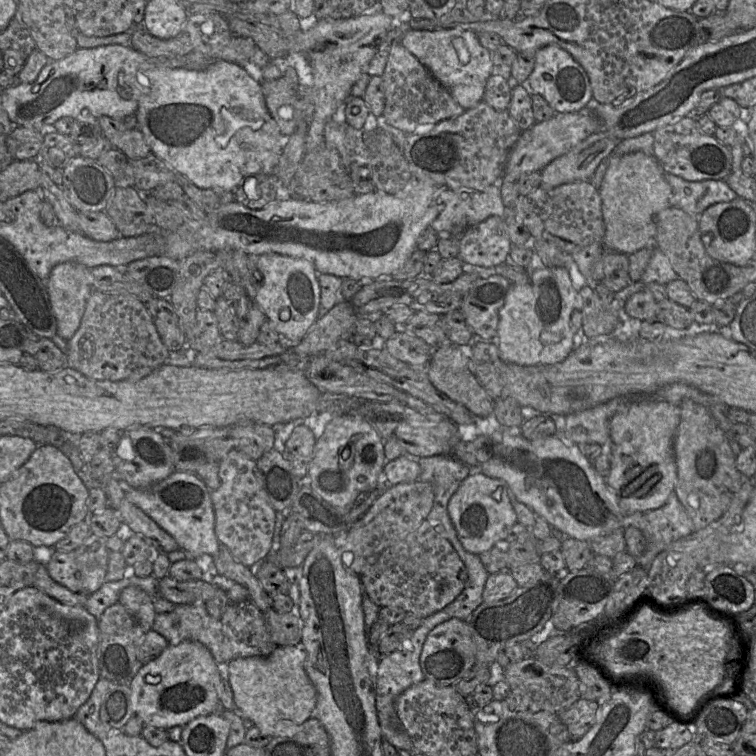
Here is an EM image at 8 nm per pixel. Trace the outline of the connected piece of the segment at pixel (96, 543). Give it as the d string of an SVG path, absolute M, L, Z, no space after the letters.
M91 533L82 545L72 551L50 552L46 558L49 575L72 592L94 593L106 581L109 556L107 538Z

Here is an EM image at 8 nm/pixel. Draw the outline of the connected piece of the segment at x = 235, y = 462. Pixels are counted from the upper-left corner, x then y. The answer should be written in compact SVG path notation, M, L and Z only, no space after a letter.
M233 449L219 462L220 486L210 493L215 513L215 535L245 567L255 568L271 553L276 511L267 500L256 461Z

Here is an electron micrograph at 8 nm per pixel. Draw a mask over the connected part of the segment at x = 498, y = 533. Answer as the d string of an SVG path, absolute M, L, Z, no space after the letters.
M473 470L450 498L448 514L465 550L477 555L505 540L518 522L506 483Z

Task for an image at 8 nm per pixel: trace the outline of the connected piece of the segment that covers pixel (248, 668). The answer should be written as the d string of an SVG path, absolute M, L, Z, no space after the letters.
M301 645L277 646L266 657L234 658L228 663L228 680L242 718L251 720L255 727L270 737L287 736L305 723L315 712L317 692L305 671L307 653Z

